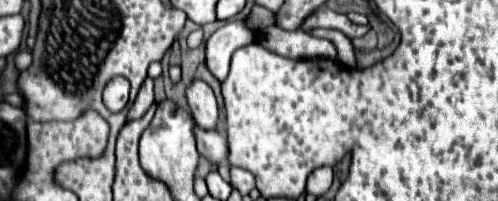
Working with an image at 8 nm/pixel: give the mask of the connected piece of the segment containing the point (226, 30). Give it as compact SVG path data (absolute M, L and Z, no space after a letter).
M229 21L219 27L205 45L205 65L219 79L225 81L229 59L235 49L255 43L259 39L257 31L253 31L245 21Z

